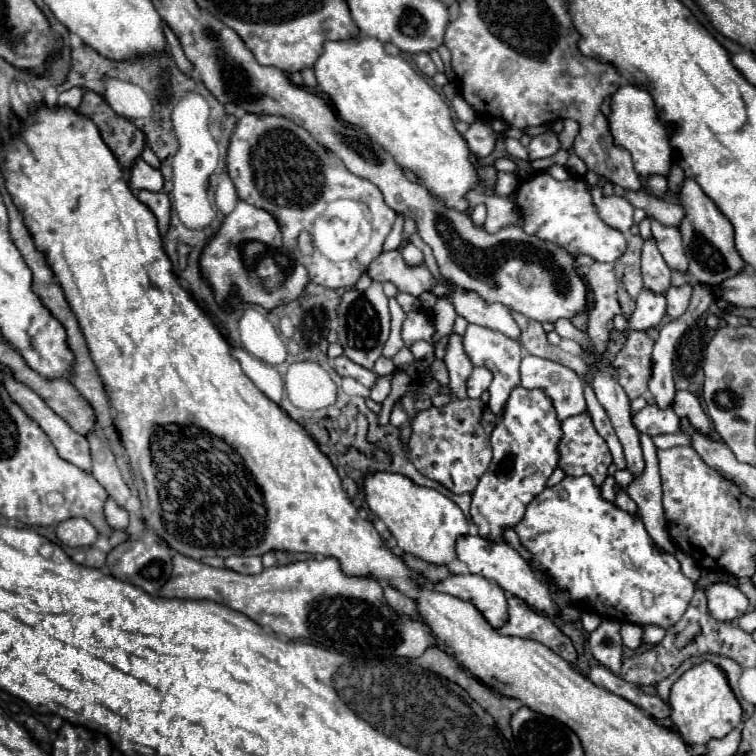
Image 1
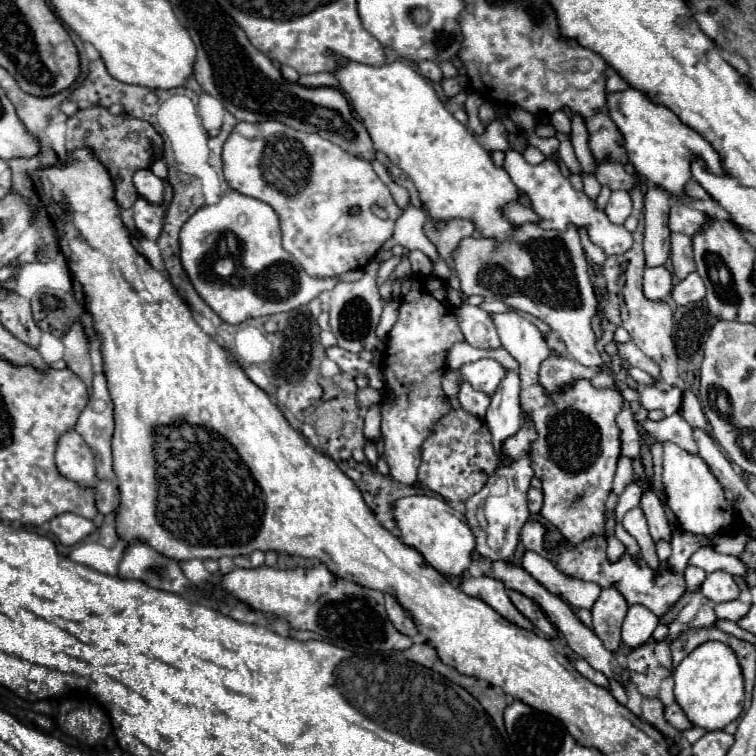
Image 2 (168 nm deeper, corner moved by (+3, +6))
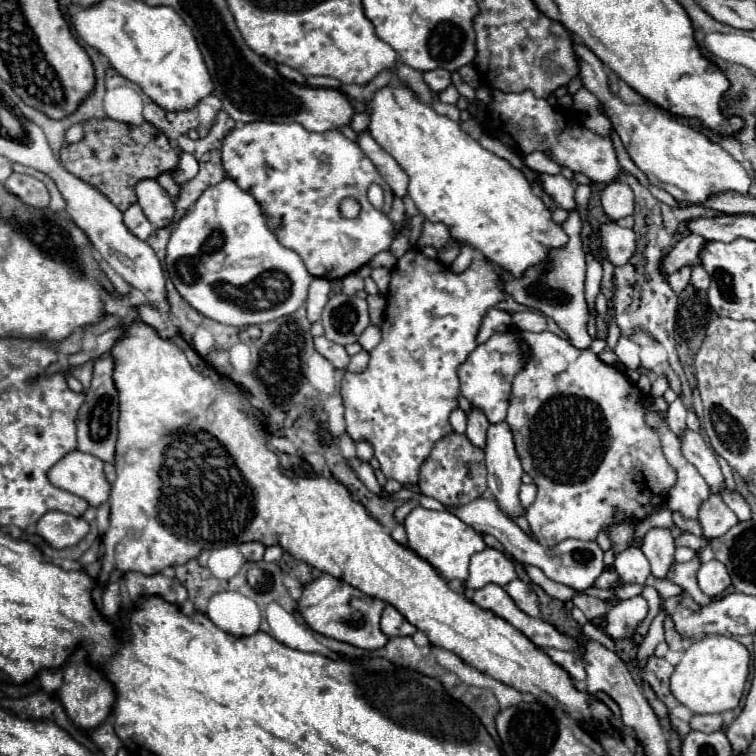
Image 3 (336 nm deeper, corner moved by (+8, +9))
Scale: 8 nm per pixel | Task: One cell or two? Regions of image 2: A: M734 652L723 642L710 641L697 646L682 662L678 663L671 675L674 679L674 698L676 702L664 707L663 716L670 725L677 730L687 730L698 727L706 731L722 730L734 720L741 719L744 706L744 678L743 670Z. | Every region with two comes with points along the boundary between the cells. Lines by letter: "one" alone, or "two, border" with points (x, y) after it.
A: two, border (675, 703), (678, 704), (693, 725)

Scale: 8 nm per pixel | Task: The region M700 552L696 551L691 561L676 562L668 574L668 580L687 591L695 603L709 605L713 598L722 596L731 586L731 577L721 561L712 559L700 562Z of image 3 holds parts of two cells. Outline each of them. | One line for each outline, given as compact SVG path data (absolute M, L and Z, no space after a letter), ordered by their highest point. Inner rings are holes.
M696 551L695 556L691 561L684 563L676 562L668 574L668 580L673 581L676 585L680 585L681 588L687 591L688 595L693 598L695 603L700 606L709 605L713 601L712 597L704 595L701 588L699 588L698 580L696 580L696 574L698 574L700 568L700 552Z
M712 559L706 563L700 562L698 574L696 574L699 588L704 595L712 598L722 596L724 591L731 586L731 577L721 561Z

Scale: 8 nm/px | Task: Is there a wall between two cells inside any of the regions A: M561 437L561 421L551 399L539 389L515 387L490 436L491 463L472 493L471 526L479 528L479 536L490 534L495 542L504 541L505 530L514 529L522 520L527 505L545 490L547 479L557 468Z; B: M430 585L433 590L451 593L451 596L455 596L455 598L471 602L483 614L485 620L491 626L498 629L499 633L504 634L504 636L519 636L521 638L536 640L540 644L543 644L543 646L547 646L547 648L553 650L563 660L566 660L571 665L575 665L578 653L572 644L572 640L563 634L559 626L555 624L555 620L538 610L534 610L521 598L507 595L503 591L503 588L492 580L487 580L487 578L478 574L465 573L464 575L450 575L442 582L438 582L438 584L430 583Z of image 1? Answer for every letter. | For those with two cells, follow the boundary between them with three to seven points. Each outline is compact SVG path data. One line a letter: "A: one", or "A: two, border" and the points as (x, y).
A: one
B: two, border (507, 595), (508, 620), (498, 629)

